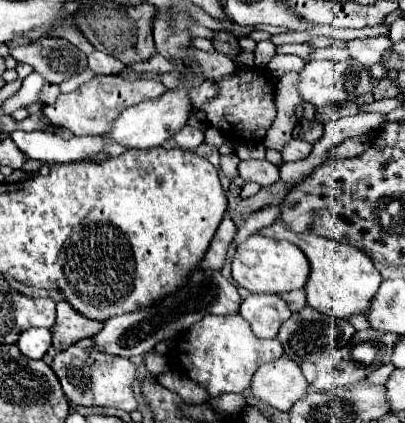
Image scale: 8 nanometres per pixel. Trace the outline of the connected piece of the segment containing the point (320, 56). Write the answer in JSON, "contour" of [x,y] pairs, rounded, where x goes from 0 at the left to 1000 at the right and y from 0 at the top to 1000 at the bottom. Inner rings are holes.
{"contour":[[[830,102],[802,113],[783,113],[768,130],[768,142],[825,142],[840,144],[862,137],[857,113],[842,113]]]}

